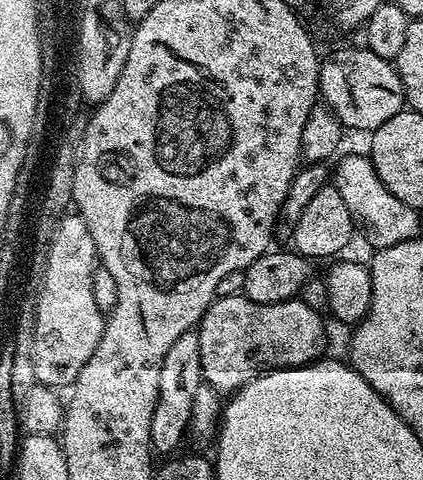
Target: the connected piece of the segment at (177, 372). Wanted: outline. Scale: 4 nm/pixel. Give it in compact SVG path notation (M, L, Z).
M191 330L180 334L180 338L172 342L168 354L164 354L164 366L160 366L160 390L150 427L150 447L155 453L174 454L179 451L178 443L185 438L186 428L188 432L194 418L196 390L200 390L203 382L200 366L200 338L197 331Z

